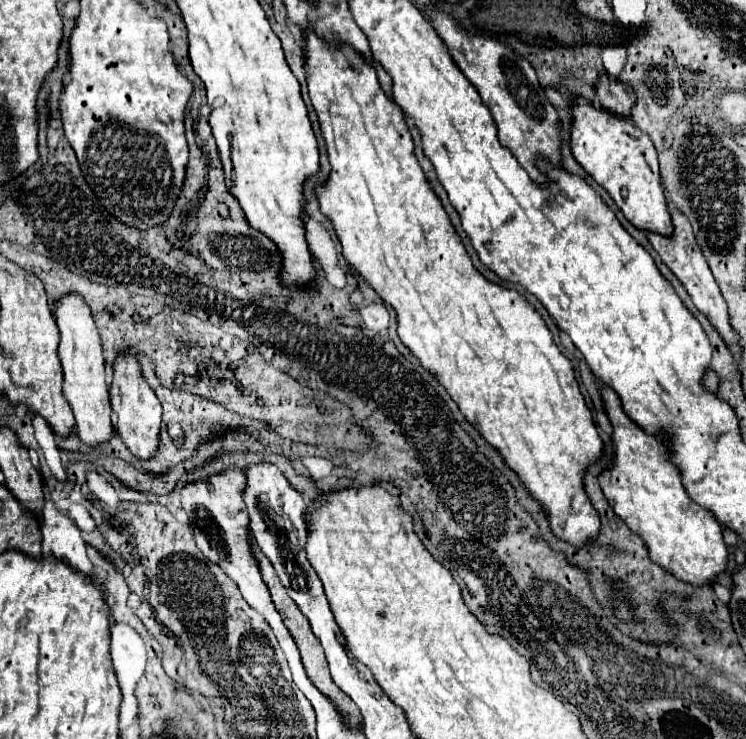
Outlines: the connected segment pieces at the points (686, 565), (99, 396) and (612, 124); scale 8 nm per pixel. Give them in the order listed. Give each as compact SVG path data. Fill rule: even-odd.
M602 386L602 398L606 414L612 422L614 434L614 466L600 476L602 492L612 506L614 514L644 540L648 558L670 572L674 578L692 586L712 584L718 574L726 570L728 548L722 540L722 526L700 508L686 494L678 468L666 458L666 444L660 436L648 436L638 424L634 424L624 412L618 394Z
M78 294L64 296L56 304L56 322L60 330L60 362L64 366L64 394L76 418L76 434L88 446L104 444L112 438L112 420L110 420L110 398L106 388L104 374L104 356L98 328L90 316L90 308Z
M584 98L572 104L572 154L578 164L612 196L622 214L642 232L672 236L666 188L658 170L658 154L652 140L628 120L592 106Z

